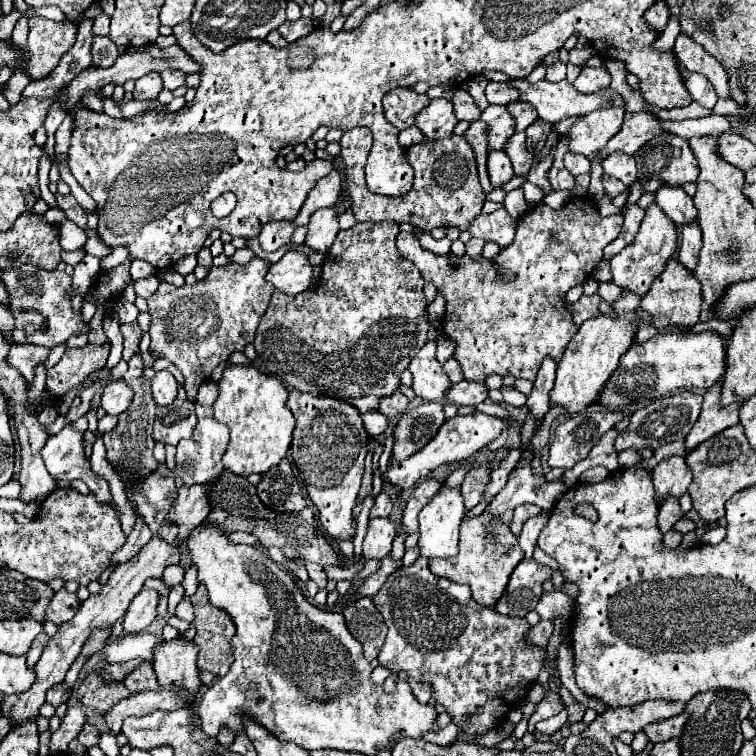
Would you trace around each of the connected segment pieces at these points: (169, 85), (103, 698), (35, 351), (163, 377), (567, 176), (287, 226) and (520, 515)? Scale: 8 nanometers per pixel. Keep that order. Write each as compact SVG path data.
M165 70L165 72L161 72L161 78L163 78L163 86L173 92L175 88L185 86L187 74L185 72L179 72L179 70Z
M93 672L89 678L85 678L81 682L81 686L77 688L77 694L75 698L85 704L87 708L99 712L99 714L105 714L109 712L109 708L113 704L117 704L119 700L123 698L129 698L131 692L125 688L123 682L117 682L117 684L105 684L99 676L99 672Z
M11 344L7 362L17 368L26 382L30 384L35 378L35 368L43 364L51 354L51 348L45 346L33 346L33 344Z
M159 370L151 380L151 390L157 406L169 406L177 398L177 382L169 370Z
M561 138L559 144L557 144L557 152L555 152L553 166L551 166L551 170L547 172L547 178L549 178L549 184L551 184L553 190L573 190L573 186L575 186L575 178L573 178L571 172L563 166L563 154L567 152L565 148L567 148L567 144L565 144L565 140Z
M285 220L285 222L269 222L263 226L261 234L259 234L259 244L265 252L275 252L277 248L285 246L291 242L291 236L295 232L297 226L293 226L293 222Z
M521 504L521 506L517 506L517 508L515 508L513 522L511 522L513 532L515 532L515 534L519 534L519 532L521 532L523 522L525 522L527 518L531 518L531 516L539 514L539 512L541 512L541 508L539 508L539 506L533 506L533 504Z

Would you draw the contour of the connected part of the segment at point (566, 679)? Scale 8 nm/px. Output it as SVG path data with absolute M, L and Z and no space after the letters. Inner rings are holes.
M562 642L558 648L558 672L563 685L579 703L583 704L586 708L595 709L598 714L604 712L606 706L601 700L585 695L584 692L578 688L574 678L572 650L564 642Z

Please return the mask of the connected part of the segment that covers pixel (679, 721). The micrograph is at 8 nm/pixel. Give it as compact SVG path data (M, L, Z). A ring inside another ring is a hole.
M685 712L669 720L661 720L661 722L653 722L645 726L645 734L653 744L657 744L657 742L665 742L671 738L679 738L683 728L685 728Z

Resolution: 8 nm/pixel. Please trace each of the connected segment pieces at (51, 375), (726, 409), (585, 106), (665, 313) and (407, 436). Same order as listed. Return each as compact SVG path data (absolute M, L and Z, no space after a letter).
M87 344L85 348L67 350L57 366L47 372L47 390L53 396L63 396L69 388L79 386L95 370L105 368L109 358L109 346Z
M717 382L717 386L711 386L703 396L701 418L697 420L697 426L693 426L693 430L685 438L687 452L697 448L697 444L709 440L717 432L723 432L725 428L739 424L741 402L735 402L733 406L721 406L719 402L721 402L721 384Z
M511 80L509 84L515 86L517 90L521 90L521 100L533 104L533 108L539 112L539 118L549 124L555 124L555 122L559 122L563 118L571 118L571 116L585 116L593 110L601 110L601 108L609 108L609 106L625 106L625 100L613 88L599 90L595 94L581 94L567 80L557 82L557 84L551 84L547 80L541 80L537 84L529 84L525 80Z
M671 258L663 270L663 274L653 282L651 290L645 294L641 308L655 320L653 326L657 330L665 330L667 326L679 326L683 332L691 330L699 322L701 310L701 284L695 274L689 272L677 258Z
M425 402L417 408L403 412L395 426L395 446L393 446L393 460L405 460L409 454L415 454L431 442L445 422L443 406L439 402Z

